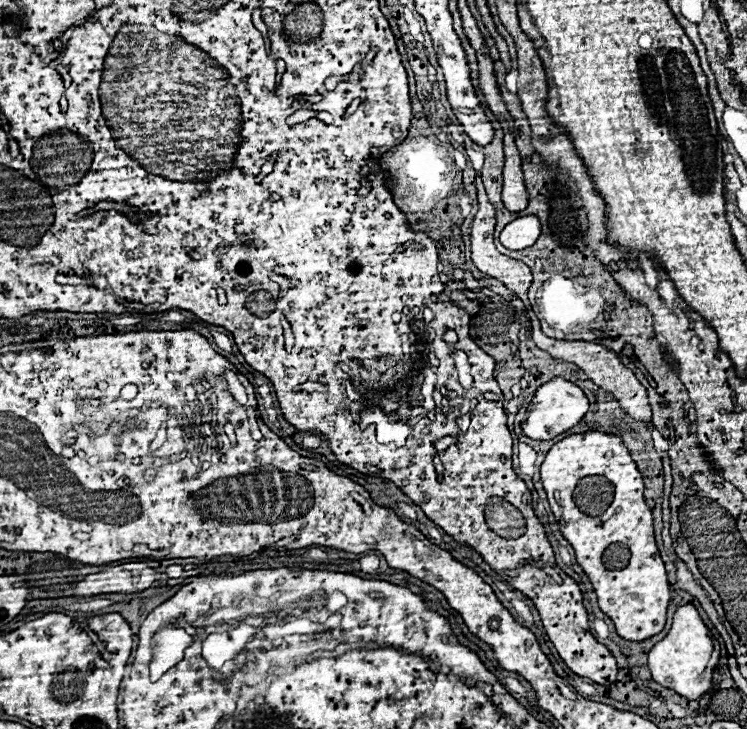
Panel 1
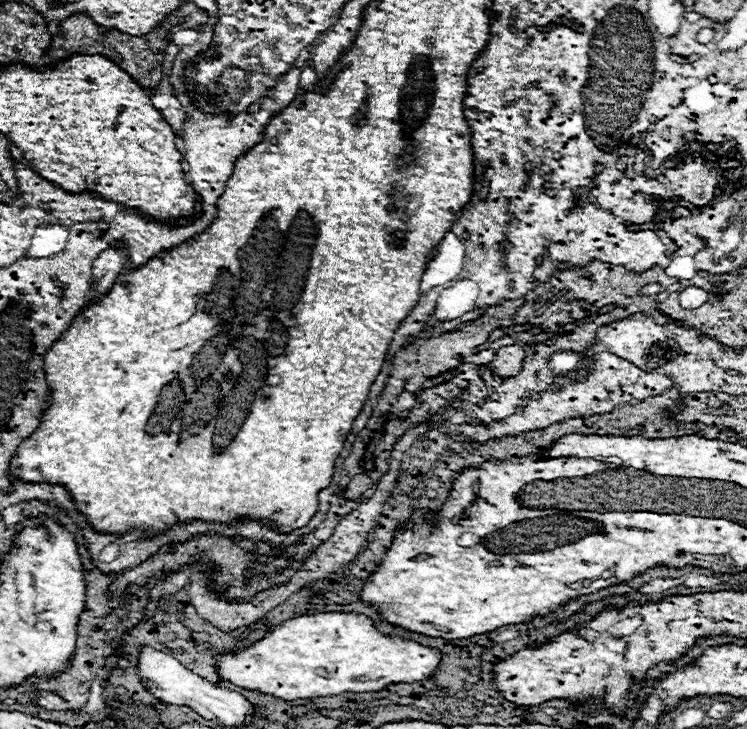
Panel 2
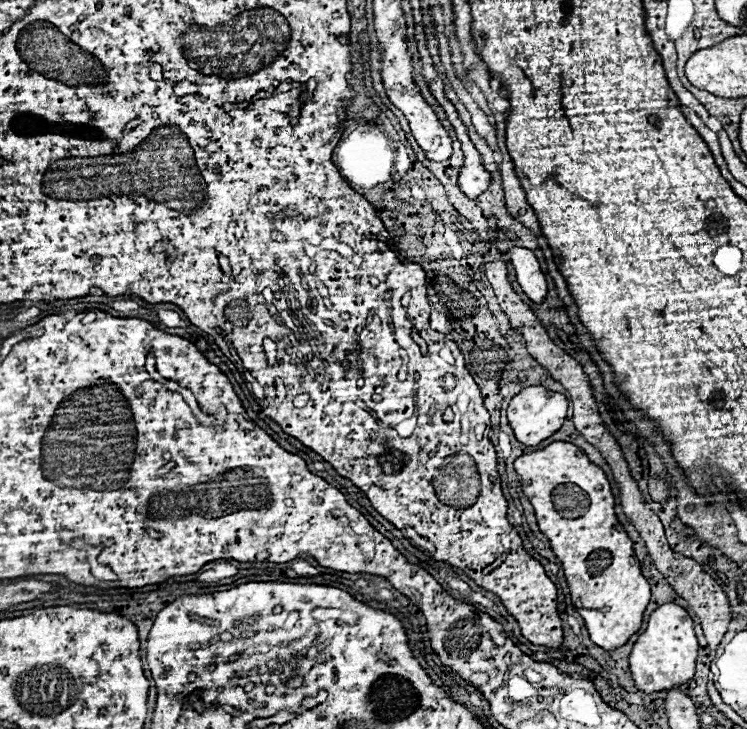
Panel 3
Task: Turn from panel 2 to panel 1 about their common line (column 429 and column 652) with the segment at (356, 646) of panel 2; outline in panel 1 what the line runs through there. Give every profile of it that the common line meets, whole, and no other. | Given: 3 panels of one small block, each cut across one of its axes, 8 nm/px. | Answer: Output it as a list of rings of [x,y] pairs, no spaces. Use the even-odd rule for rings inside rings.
[[[692,604],[680,606],[672,618],[672,628],[664,640],[654,644],[648,652],[648,668],[652,672],[652,680],[678,692],[688,700],[702,698],[712,684],[712,672],[720,658],[720,644],[712,638],[710,630],[704,626],[700,614]]]

